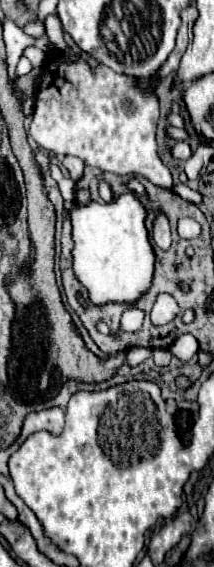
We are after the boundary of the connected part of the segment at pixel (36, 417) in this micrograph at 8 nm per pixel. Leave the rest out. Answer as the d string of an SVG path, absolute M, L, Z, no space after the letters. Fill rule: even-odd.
M57 405L49 407L49 409L43 409L43 411L27 413L25 419L23 419L23 427L21 427L21 433L19 433L17 441L23 441L27 435L31 435L39 429L47 429L51 433L61 433L63 421L65 421L63 409L57 407Z

